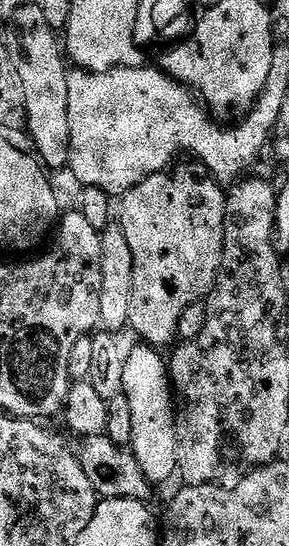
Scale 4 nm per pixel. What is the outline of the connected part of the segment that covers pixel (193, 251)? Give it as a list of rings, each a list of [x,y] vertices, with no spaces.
[[[198,161],[180,162],[166,171],[159,171],[151,175],[148,179],[138,180],[123,195],[123,200],[117,203],[117,225],[125,235],[125,241],[129,243],[129,253],[132,254],[133,267],[133,297],[129,297],[129,327],[140,335],[142,342],[146,346],[156,349],[170,348],[176,342],[178,333],[178,322],[183,311],[194,302],[202,300],[210,292],[211,286],[215,283],[215,275],[219,272],[219,267],[224,264],[223,260],[223,233],[225,231],[226,194],[224,188],[212,177],[206,167]]]

